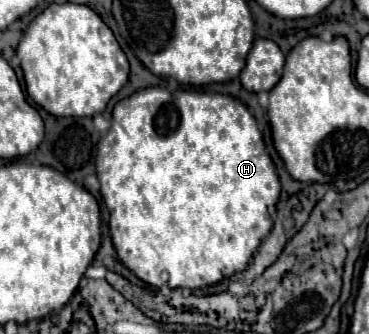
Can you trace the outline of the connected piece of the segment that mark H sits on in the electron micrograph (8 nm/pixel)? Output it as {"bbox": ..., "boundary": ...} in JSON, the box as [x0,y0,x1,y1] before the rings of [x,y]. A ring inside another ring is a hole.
{"bbox":[97,87,281,289],"boundary":[[[147,87],[141,89],[127,99],[119,101],[113,109],[113,123],[107,135],[99,141],[97,149],[97,177],[101,183],[101,197],[103,205],[109,211],[109,229],[113,237],[115,251],[121,259],[121,263],[131,269],[141,281],[153,285],[153,287],[163,287],[169,285],[171,289],[177,287],[187,287],[187,289],[201,289],[207,285],[215,285],[225,277],[231,277],[235,273],[241,273],[257,247],[261,245],[263,237],[269,235],[273,227],[273,217],[275,217],[275,205],[281,193],[281,183],[275,171],[275,165],[265,149],[263,135],[257,127],[255,117],[251,115],[249,107],[241,103],[239,99],[231,95],[221,95],[221,93],[210,93],[205,91],[191,91],[191,89],[177,89],[169,91],[163,87]]]}

